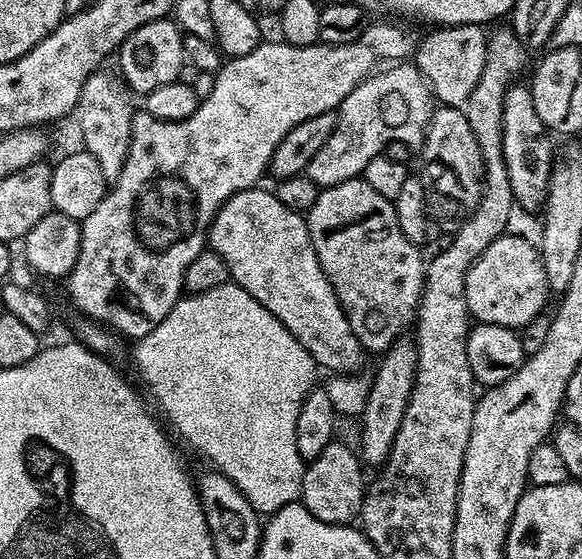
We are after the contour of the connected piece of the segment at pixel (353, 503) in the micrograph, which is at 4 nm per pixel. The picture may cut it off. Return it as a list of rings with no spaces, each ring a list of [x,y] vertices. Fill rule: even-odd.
[[[334,441],[318,453],[316,459],[311,460],[304,468],[304,488],[300,490],[300,499],[304,508],[318,521],[327,523],[351,524],[359,516],[360,506],[364,503],[366,490],[365,468],[362,466],[360,456],[341,441]]]

